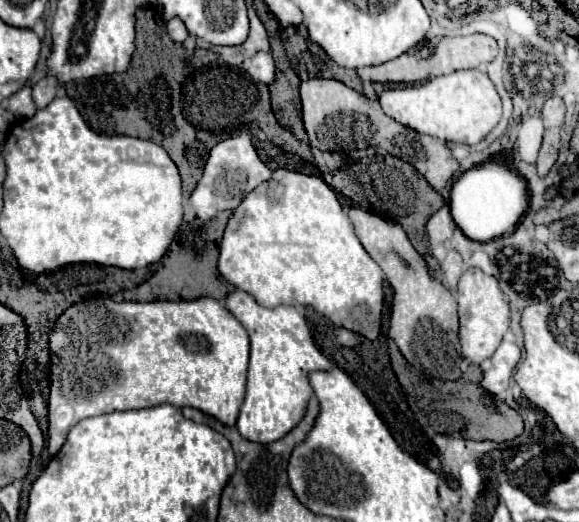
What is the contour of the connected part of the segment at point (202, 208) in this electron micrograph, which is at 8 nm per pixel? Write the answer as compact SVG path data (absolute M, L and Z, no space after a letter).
M241 132L237 136L231 136L219 144L215 144L209 152L203 178L199 180L197 188L193 190L189 204L195 210L195 214L203 220L211 220L219 210L233 210L239 206L239 202L261 182L271 178L271 170L261 162L255 146L251 144L251 138L247 132Z

